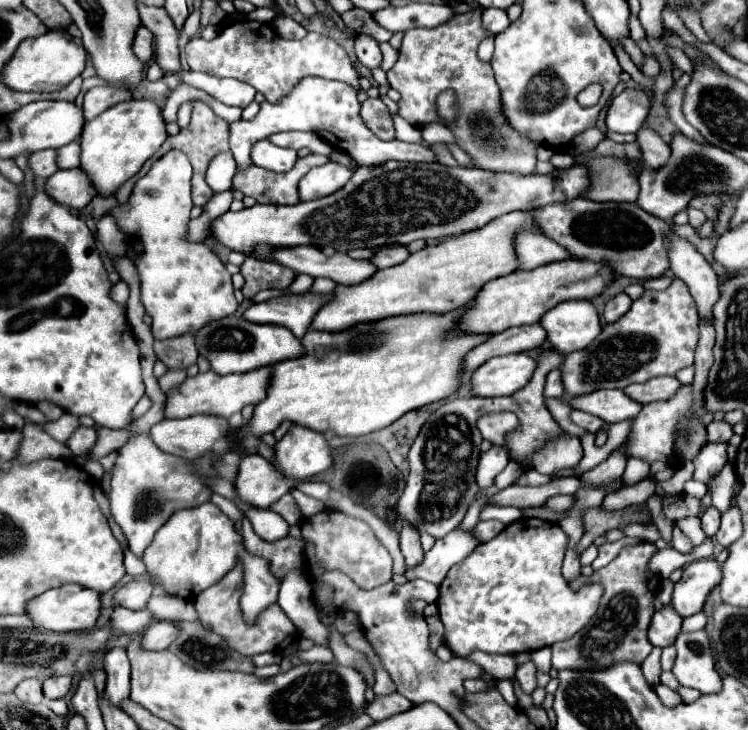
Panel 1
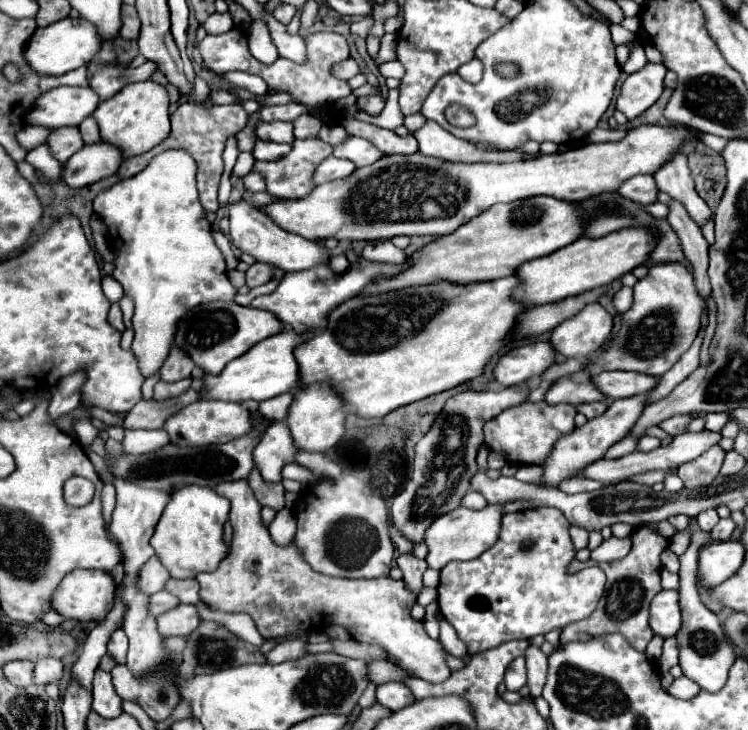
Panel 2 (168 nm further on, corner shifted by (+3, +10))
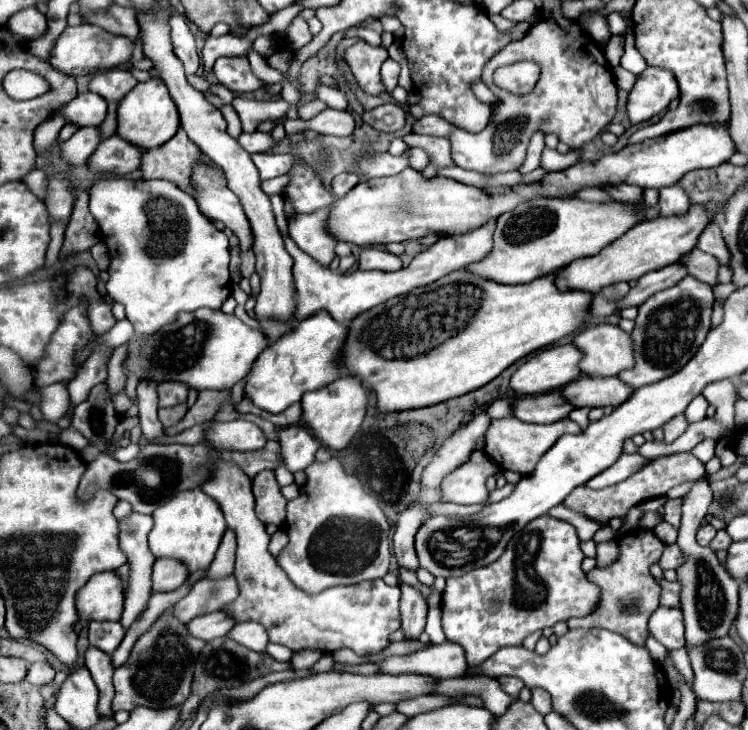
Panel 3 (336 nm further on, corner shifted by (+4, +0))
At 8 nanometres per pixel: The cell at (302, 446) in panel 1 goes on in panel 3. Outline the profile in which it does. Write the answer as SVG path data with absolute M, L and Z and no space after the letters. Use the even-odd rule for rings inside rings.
M344 376L324 388L306 392L302 396L302 410L304 410L302 420L312 430L312 434L320 440L322 446L332 450L342 450L348 446L352 436L362 426L368 410L368 402L370 402L370 390L362 384L362 380L356 376Z

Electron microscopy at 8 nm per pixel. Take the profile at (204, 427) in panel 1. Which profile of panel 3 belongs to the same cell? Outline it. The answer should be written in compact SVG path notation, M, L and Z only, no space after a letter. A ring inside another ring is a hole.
M232 420L232 422L216 422L204 436L208 442L226 450L260 450L268 438L260 430L260 426L248 420Z

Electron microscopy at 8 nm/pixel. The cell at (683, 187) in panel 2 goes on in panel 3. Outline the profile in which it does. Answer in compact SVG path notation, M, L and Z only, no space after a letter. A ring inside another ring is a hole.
M708 224L708 228L702 232L704 236L700 236L700 240L698 240L698 248L702 250L702 252L706 252L706 254L712 254L712 256L716 256L718 260L720 260L720 264L728 264L728 260L730 260L730 252L728 252L728 248L726 248L726 244L724 244L724 238L722 238L722 234L720 234L720 228L718 228L718 224Z

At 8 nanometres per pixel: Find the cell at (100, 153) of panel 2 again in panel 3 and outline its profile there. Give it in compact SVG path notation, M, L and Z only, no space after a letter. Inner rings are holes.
M112 134L90 156L90 168L94 172L112 172L116 176L126 176L140 168L140 156L144 152L144 148L122 140L118 134Z

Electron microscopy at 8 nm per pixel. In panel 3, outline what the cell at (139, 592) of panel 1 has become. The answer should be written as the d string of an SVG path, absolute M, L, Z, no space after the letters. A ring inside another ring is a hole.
M156 558L152 568L152 590L170 592L184 584L188 578L188 568L180 560L174 558Z

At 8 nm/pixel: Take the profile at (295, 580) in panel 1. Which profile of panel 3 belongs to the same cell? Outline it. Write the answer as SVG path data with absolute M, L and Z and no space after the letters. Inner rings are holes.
M446 640L442 644L430 644L428 648L408 656L390 656L380 662L380 668L386 674L426 674L436 678L454 678L464 676L466 658L460 644Z

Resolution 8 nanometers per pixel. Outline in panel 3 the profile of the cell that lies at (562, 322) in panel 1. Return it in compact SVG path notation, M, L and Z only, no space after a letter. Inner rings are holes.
M590 326L574 338L574 344L584 352L580 362L584 374L610 378L634 366L632 338L618 326Z

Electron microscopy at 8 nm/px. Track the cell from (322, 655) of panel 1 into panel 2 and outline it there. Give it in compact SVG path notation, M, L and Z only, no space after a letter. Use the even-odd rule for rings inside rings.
M197 602L195 604L197 610L199 610L199 616L201 620L215 620L215 622L221 622L225 624L233 634L237 634L239 638L245 638L247 642L255 644L255 646L261 646L265 640L261 638L261 634L255 630L255 624L247 618L247 614L225 614L225 612L213 612L209 610L203 602Z

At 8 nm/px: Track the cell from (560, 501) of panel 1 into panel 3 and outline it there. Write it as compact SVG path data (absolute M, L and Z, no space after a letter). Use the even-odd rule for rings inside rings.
M690 452L660 456L660 458L654 458L652 462L648 462L642 470L638 470L636 474L632 474L630 478L622 480L616 486L602 488L602 490L590 490L586 486L580 486L580 488L576 488L576 492L570 492L570 496L564 500L564 504L570 510L582 512L582 514L586 514L588 518L592 518L592 520L596 520L600 524L608 524L610 518L616 518L616 516L624 518L632 506L642 504L644 500L666 496L666 492L670 488L674 488L674 486L678 486L678 484L682 484L686 480L698 480L704 474L706 474L704 464L698 458L694 458Z

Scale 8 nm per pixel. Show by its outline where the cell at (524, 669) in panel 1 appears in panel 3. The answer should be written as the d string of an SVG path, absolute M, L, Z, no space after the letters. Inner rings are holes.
M500 676L498 682L500 682L500 688L502 688L506 694L514 696L514 698L516 698L516 696L520 694L520 690L524 688L524 682L520 682L520 680L514 678L514 676Z

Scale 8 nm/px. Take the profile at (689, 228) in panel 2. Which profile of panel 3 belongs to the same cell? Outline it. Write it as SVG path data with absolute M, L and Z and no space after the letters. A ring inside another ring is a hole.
M680 186L660 188L660 200L658 200L660 214L664 214L664 216L684 214L688 210L688 206L690 206L690 200Z

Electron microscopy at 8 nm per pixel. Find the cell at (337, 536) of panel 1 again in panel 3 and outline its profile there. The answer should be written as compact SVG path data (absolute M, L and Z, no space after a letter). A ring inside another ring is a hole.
M330 458L328 462L312 462L304 472L306 484L300 488L300 496L288 502L288 518L284 526L288 544L276 556L278 566L306 592L322 592L338 584L358 584L382 578L390 566L390 524L378 502L362 488L356 476L344 472L338 458Z

